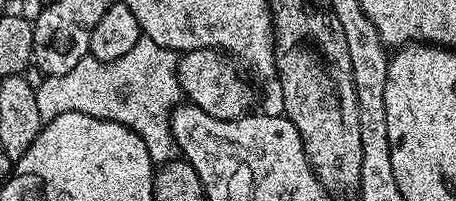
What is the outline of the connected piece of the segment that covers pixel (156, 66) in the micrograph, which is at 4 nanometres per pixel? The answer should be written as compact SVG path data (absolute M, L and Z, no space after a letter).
M142 35L123 58L115 58L115 62L99 62L91 55L84 56L75 66L75 70L62 76L47 76L36 85L37 93L35 94L35 103L39 106L39 114L42 121L48 122L59 118L59 114L68 112L78 112L87 114L91 118L100 120L110 120L119 122L127 126L139 138L143 138L143 146L147 146L147 154L151 154L154 165L160 166L175 156L175 145L173 142L173 131L169 119L173 116L173 110L178 104L182 103L183 93L179 86L177 77L177 62L179 56L172 48L159 46L149 36Z

